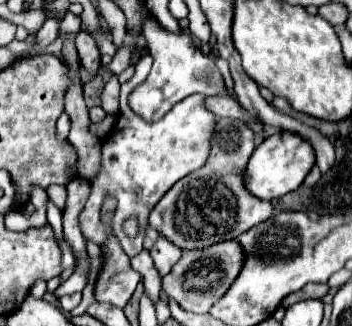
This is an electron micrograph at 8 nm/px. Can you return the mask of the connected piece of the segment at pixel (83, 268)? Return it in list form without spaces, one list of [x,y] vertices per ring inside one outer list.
[[[89,258],[79,260],[77,264],[79,264],[79,270],[77,270],[73,276],[69,276],[69,278],[53,292],[55,298],[61,298],[61,294],[75,294],[75,292],[81,292],[81,290],[85,288],[85,284],[87,284],[87,272],[89,272]]]

